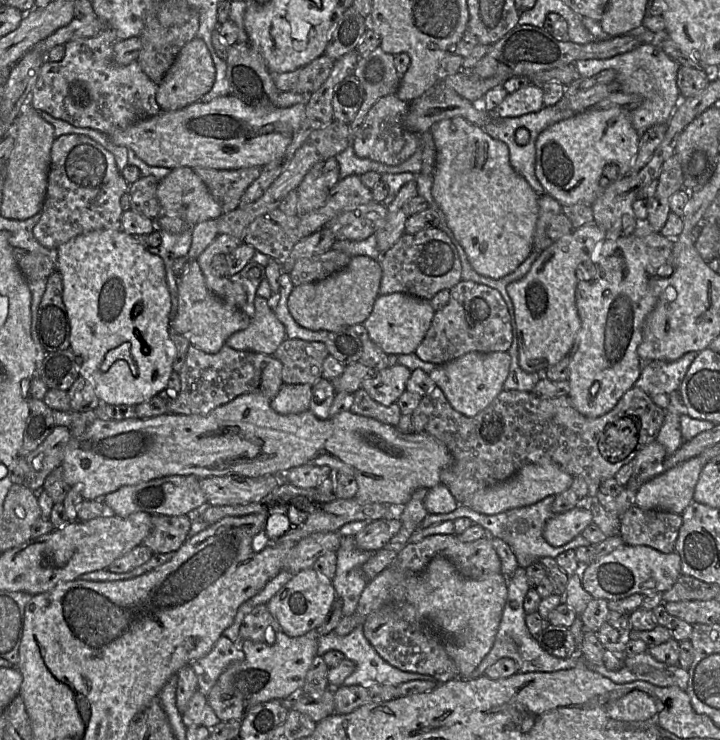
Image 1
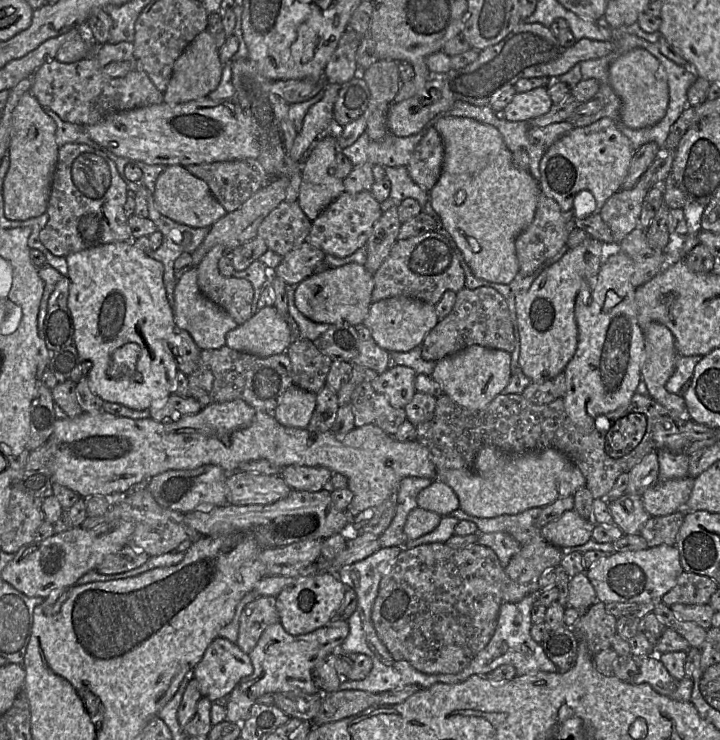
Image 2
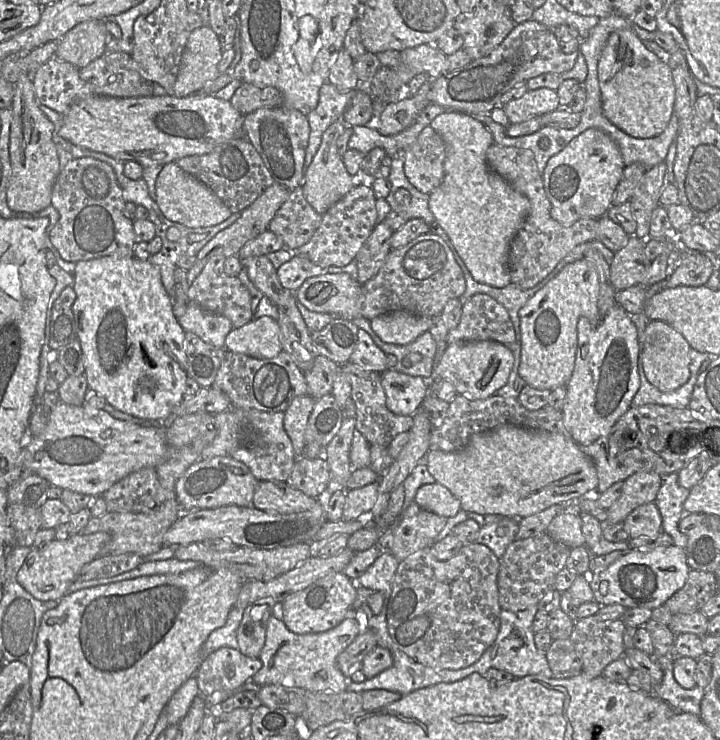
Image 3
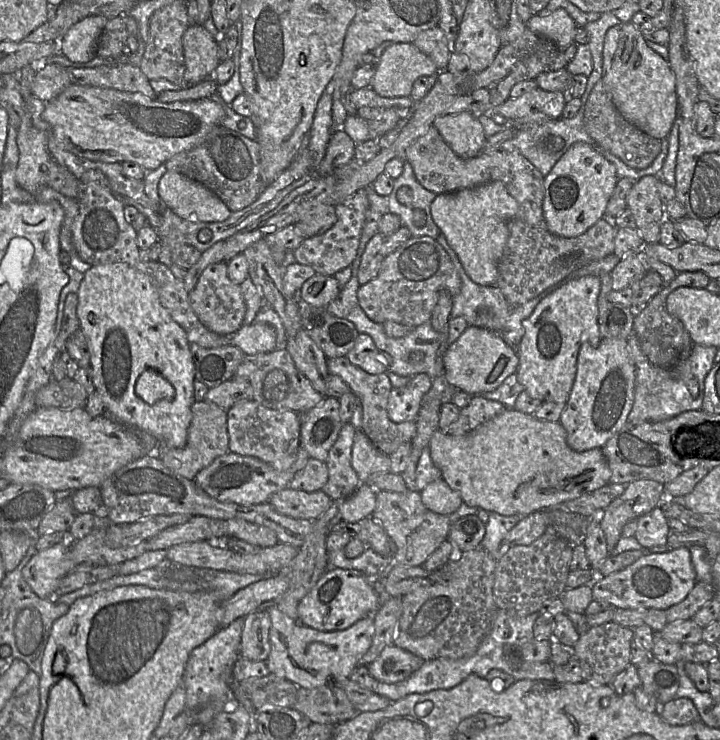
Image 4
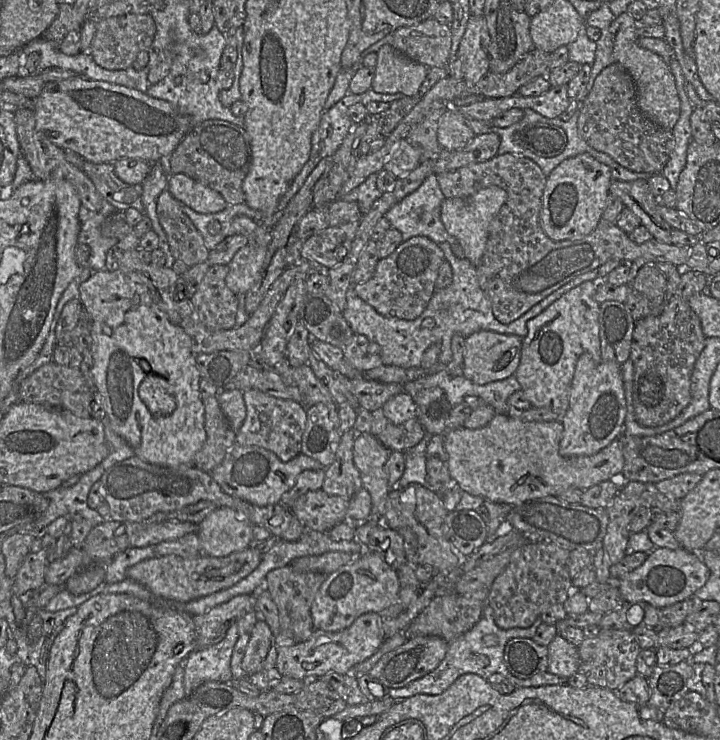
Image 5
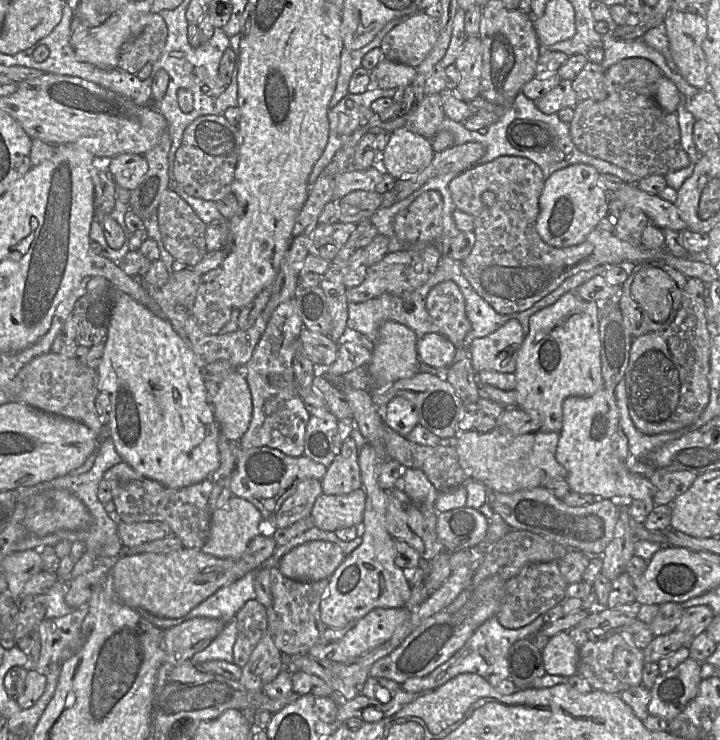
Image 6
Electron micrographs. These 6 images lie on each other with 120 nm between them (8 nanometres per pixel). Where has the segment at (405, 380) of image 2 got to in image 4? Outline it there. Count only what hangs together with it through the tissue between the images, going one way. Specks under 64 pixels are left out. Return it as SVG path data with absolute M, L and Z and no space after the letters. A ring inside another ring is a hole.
M420 373L411 377L406 386L392 387L387 404L389 419L394 423L415 421L422 398L431 388L431 384L430 377Z

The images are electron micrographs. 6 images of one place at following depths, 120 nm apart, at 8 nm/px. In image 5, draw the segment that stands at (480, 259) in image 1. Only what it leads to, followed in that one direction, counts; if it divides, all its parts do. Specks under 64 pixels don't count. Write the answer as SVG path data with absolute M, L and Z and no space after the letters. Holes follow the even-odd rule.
M449 107L438 121L437 140L442 149L459 150L474 136L467 118L455 107ZM489 186L466 198L445 198L441 204L441 221L451 237L459 241L465 258L477 266L486 249L489 226L507 201L507 192L498 186Z

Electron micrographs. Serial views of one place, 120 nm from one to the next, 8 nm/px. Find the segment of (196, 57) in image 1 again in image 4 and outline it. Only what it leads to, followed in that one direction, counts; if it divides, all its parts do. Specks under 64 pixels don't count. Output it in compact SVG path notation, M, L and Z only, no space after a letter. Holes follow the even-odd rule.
M191 24L185 31L182 44L184 49L186 85L197 84L214 76L219 65L219 42L201 24Z

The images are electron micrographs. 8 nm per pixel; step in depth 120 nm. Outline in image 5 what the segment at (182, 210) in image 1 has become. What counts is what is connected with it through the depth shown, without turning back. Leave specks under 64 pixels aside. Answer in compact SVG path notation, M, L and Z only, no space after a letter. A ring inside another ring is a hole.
M183 173L168 177L167 190L178 201L201 214L220 212L228 205L220 193Z

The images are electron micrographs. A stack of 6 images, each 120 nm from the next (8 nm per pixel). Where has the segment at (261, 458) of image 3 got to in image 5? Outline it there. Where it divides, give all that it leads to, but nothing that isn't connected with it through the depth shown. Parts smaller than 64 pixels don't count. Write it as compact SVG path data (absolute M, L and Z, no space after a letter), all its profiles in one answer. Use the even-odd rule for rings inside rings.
M256 389L244 391L246 418L235 435L241 446L258 446L277 455L282 462L288 462L301 453L302 435L307 422L307 408L293 400L267 395Z

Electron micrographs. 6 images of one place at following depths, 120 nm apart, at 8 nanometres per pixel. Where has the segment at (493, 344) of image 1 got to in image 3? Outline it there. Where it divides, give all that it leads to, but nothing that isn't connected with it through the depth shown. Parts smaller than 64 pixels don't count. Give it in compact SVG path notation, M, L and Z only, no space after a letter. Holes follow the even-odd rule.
M477 293L462 304L462 314L458 326L449 330L448 345L458 341L496 341L505 345L512 353L516 348L513 323L506 308L484 293Z

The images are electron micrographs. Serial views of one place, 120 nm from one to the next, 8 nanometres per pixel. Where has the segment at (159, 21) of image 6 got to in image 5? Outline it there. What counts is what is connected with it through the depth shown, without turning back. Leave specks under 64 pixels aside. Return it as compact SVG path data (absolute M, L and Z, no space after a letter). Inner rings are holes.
M125 14L97 21L90 54L94 61L108 70L124 70L132 67L139 52L148 51L156 34L156 24L150 14Z

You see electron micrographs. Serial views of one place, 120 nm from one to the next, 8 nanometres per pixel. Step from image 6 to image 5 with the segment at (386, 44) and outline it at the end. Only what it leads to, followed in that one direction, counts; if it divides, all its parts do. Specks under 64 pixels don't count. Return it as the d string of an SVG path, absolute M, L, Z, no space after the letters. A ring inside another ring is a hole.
M434 18L393 32L391 45L409 59L428 68L447 68L451 49L450 27Z

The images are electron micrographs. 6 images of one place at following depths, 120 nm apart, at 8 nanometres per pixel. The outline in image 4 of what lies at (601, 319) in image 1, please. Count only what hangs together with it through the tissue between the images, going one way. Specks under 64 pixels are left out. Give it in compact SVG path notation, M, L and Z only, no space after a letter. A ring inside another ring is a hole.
M602 338L598 347L593 347L588 341L581 344L577 359L576 377L566 402L566 406L561 414L559 422L566 430L566 441L568 446L578 452L583 452L593 448L602 448L606 442L626 423L628 415L634 403L634 387L635 387L635 366L628 351L628 339L620 338Z

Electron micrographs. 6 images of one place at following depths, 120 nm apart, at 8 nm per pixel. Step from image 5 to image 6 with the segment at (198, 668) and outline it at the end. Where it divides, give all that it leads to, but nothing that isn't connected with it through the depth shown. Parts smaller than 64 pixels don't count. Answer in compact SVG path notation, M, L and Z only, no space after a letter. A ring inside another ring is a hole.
M234 618L224 626L219 635L206 648L193 655L191 662L196 666L210 660L233 662L233 646L237 632L237 622Z

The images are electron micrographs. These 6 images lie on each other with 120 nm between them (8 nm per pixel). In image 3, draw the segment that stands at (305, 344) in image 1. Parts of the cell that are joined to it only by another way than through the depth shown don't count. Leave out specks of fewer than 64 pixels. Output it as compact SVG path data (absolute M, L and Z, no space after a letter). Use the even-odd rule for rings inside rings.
M318 355L312 368L304 372L308 387L308 395L315 400L327 394L331 394L335 375L340 365L332 360Z

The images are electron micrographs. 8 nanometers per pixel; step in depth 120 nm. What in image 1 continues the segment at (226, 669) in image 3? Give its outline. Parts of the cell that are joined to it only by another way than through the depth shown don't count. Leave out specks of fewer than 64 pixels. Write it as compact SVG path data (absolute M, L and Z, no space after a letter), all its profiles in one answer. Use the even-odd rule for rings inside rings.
M221 635L207 655L191 664L197 676L198 690L207 697L224 670L244 658L245 654L239 643L233 643Z

